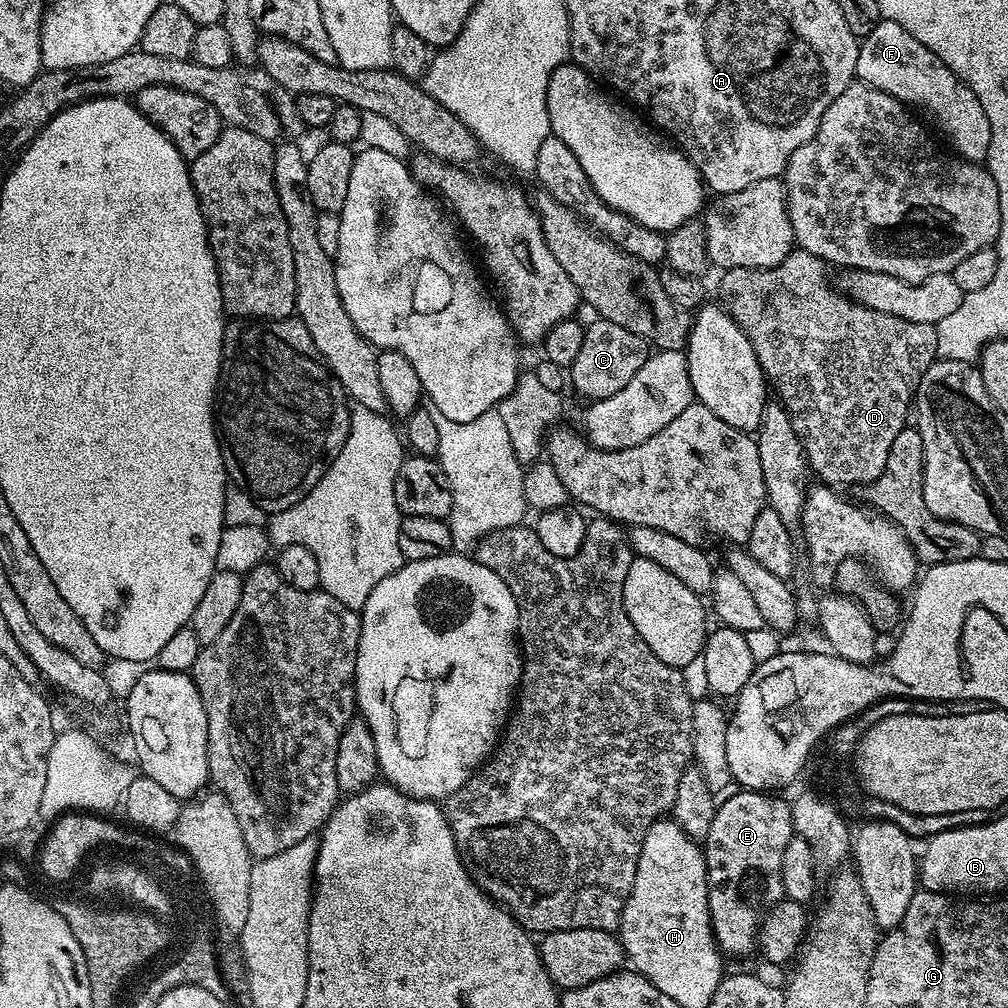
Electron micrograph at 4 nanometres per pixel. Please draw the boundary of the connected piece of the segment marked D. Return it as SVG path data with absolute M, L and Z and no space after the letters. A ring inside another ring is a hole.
M792 251L778 266L773 268L730 268L723 273L720 280L719 303L734 318L736 325L744 331L746 338L750 338L750 346L754 346L754 354L764 371L765 381L770 385L775 399L783 404L790 422L794 426L794 434L798 434L800 444L804 448L804 458L807 467L813 473L820 475L819 479L829 486L841 486L840 484L856 484L863 486L872 484L882 470L886 470L886 458L890 454L890 446L894 446L894 438L906 427L910 420L910 409L914 404L916 387L931 366L932 361L937 359L938 334L935 324L926 322L910 322L906 318L898 318L894 314L886 314L882 310L868 308L865 304L855 304L848 299L843 292L837 290L828 281L829 265L818 259L814 254Z

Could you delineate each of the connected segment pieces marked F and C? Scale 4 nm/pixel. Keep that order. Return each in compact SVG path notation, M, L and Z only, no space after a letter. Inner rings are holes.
M881 18L878 26L874 26L874 30L870 30L870 34L860 40L856 80L898 98L913 109L921 108L940 127L941 134L952 143L951 151L959 159L973 162L987 161L990 150L990 118L986 118L986 110L982 110L982 102L978 102L976 89L961 80L959 75L953 72L952 65L947 64L936 51L922 46L922 42L914 38L914 34L906 34L906 30L898 26L898 22Z
M596 318L592 324L585 327L582 347L571 367L568 369L568 378L573 386L588 400L601 400L610 394L616 394L634 378L634 374L642 368L644 361L650 355L648 342L640 335L619 326L609 319Z

